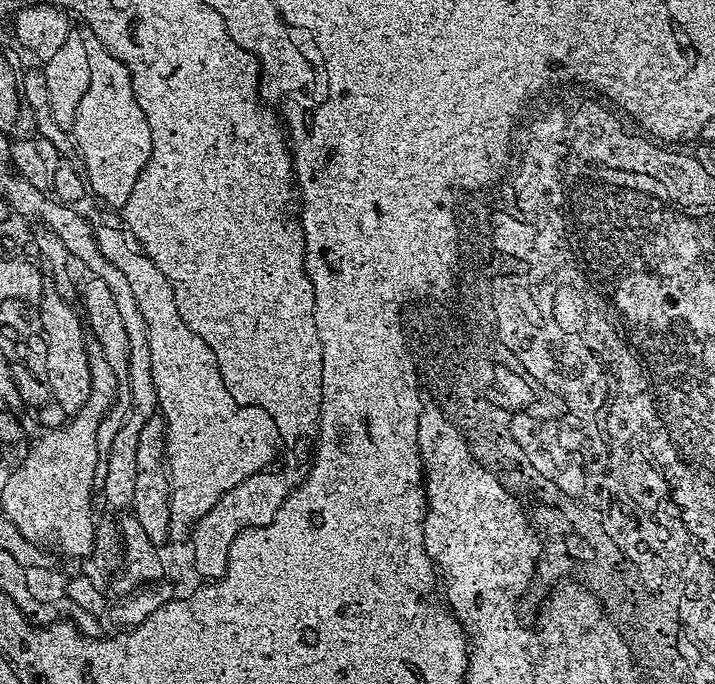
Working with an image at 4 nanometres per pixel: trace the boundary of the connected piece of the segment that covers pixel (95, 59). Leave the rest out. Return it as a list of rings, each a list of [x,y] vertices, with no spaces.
[[[91,44],[86,48],[86,54],[90,60],[90,86],[87,94],[83,100],[85,103],[80,105],[78,111],[80,111],[80,124],[77,125],[77,132],[80,132],[80,145],[84,148],[84,154],[82,155],[82,164],[85,164],[86,170],[84,172],[87,180],[87,189],[96,197],[98,202],[98,209],[101,212],[108,212],[108,210],[116,210],[116,212],[123,212],[128,204],[131,204],[132,195],[134,194],[134,183],[138,180],[141,174],[141,170],[147,167],[149,158],[152,156],[152,132],[149,130],[149,124],[146,122],[146,116],[142,114],[142,108],[137,106],[133,100],[131,87],[129,87],[127,69],[122,66],[121,63],[117,63],[117,60],[112,60],[109,54],[104,52],[103,48],[100,48],[98,44]]]

